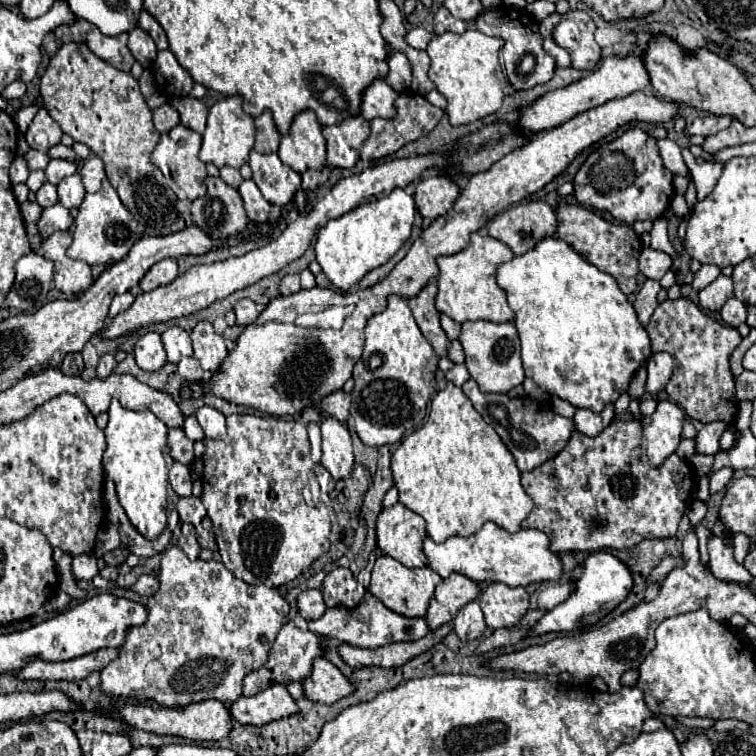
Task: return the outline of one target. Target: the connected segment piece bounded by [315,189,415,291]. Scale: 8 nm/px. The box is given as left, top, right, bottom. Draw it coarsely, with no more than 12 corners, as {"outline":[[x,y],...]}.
{"outline":[[403,189],[319,229],[317,263],[347,291],[409,239]]}

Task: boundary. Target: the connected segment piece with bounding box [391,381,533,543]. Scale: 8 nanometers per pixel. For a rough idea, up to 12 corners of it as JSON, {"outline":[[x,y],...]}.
{"outline":[[451,381],[391,455],[443,543],[533,509],[501,437]]}

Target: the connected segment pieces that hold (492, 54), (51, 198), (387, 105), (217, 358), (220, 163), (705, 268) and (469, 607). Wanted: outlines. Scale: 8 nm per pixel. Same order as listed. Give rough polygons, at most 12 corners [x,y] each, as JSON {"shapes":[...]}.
{"shapes":[[[503,39],[429,41],[429,79],[451,125],[495,113],[509,85]],[[45,183],[37,191],[41,207],[53,207],[59,203],[57,187]],[[375,79],[361,95],[361,115],[393,117],[397,93]],[[209,321],[191,329],[193,357],[213,373],[227,355]],[[241,95],[209,109],[199,159],[239,169],[255,143]],[[701,265],[691,287],[695,291],[707,287],[719,277],[717,265]],[[477,601],[467,603],[455,617],[461,641],[481,637],[483,611]]]}

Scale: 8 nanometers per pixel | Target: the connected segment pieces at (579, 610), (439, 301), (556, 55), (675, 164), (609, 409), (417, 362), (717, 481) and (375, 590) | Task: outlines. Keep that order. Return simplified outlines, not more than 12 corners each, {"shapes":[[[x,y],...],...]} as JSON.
{"shapes":[[[591,553],[563,603],[529,635],[593,625],[627,597],[629,569]],[[471,233],[467,249],[437,257],[439,313],[511,321],[495,265],[513,253]],[[551,37],[543,49],[557,61],[557,67],[571,67],[571,57]],[[659,139],[663,165],[677,175],[689,169],[681,157],[681,149],[671,139]],[[613,403],[601,413],[577,409],[577,431],[599,435],[615,417]],[[407,301],[365,327],[351,423],[365,445],[423,421],[437,353]],[[731,467],[711,475],[711,493],[725,489],[733,477]],[[381,555],[369,591],[391,611],[425,617],[443,579]]]}

